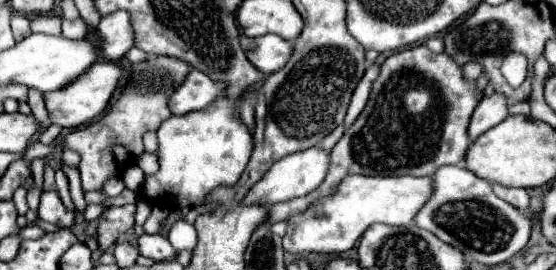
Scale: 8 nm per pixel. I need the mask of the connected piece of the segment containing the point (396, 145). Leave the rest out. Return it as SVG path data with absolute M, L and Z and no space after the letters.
M414 45L410 49L392 53L380 69L380 77L374 81L370 99L364 107L364 111L358 115L352 127L348 127L342 135L342 139L336 143L336 147L330 153L330 173L326 175L324 183L312 191L306 197L276 203L270 207L270 221L282 221L292 213L304 211L316 197L322 197L324 193L332 193L336 185L344 179L348 173L358 175L430 175L436 171L436 167L442 165L458 165L464 159L464 153L470 145L468 137L468 123L470 117L480 103L484 95L478 91L476 81L464 79L464 69L446 53L432 53L426 45Z

